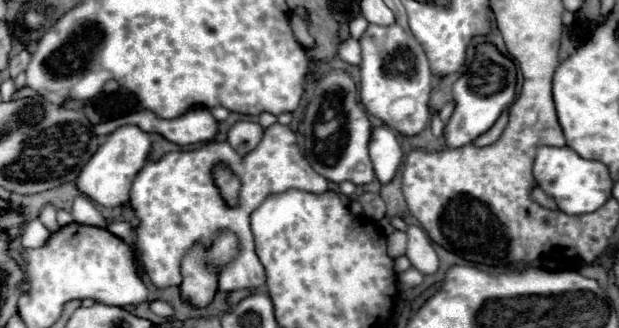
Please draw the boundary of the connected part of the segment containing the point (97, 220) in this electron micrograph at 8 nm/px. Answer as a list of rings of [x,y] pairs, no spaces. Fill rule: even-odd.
[[[76,198],[74,208],[72,208],[74,222],[78,224],[88,224],[88,226],[100,226],[106,228],[106,218],[100,214],[100,210],[86,198]]]

